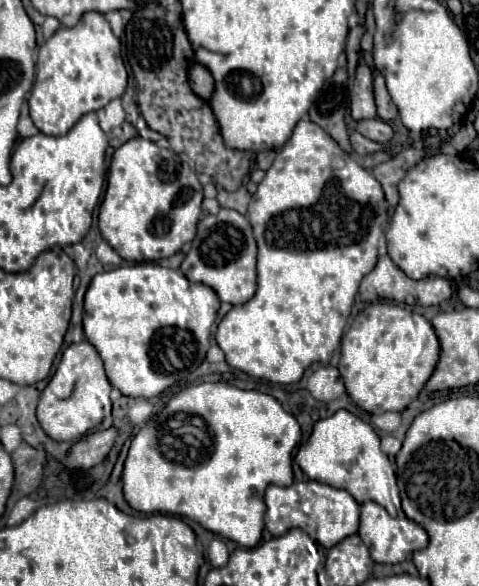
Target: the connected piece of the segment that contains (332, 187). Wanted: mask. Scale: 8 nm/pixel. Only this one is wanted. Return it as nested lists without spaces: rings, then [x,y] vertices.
[[[302,119],[252,195],[248,221],[258,243],[258,289],[248,303],[226,313],[214,339],[230,367],[270,383],[298,383],[312,363],[328,363],[340,345],[358,285],[374,269],[378,241],[388,225],[384,193],[380,183],[350,153],[342,151],[324,129]]]

